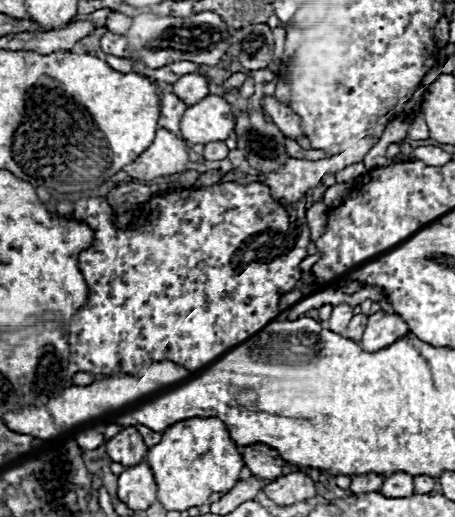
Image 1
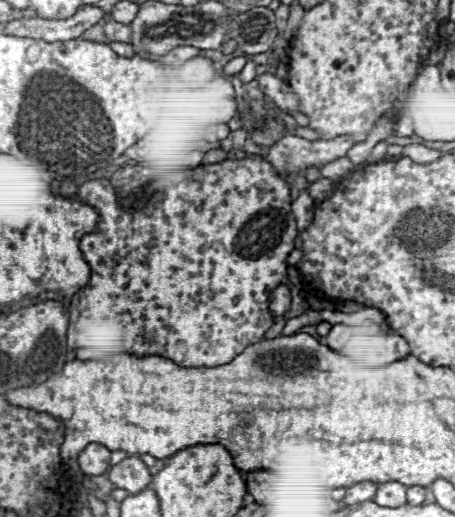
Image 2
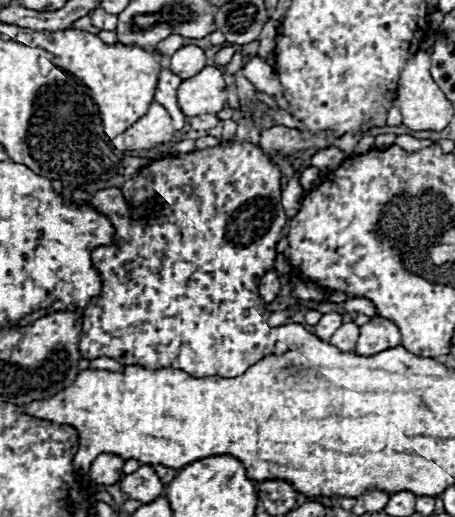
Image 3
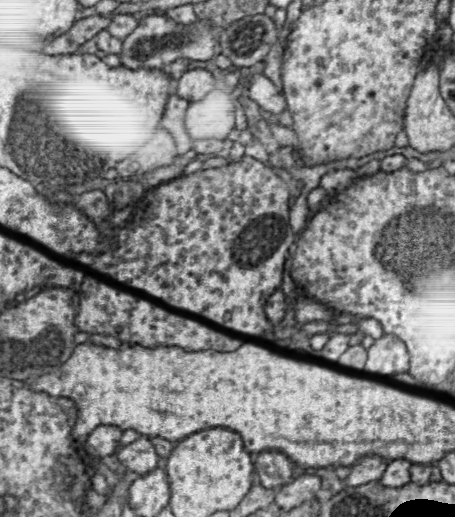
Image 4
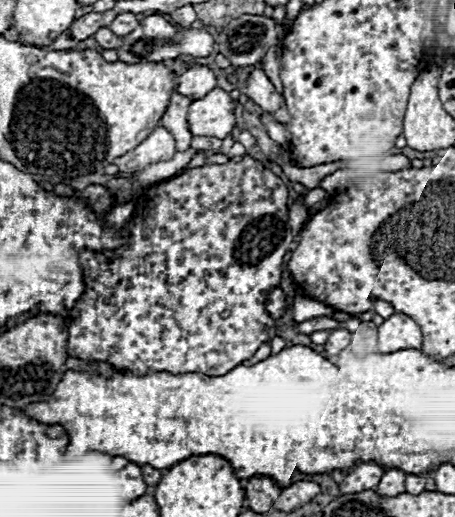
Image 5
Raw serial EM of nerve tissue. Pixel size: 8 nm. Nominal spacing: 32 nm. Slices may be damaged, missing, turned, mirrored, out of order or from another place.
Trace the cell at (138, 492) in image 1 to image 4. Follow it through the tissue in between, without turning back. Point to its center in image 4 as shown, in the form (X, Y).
(149, 494)

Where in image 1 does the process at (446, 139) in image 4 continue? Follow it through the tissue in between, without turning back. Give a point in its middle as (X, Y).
(447, 114)

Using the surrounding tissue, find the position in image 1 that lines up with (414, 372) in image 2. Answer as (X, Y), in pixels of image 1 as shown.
(416, 354)

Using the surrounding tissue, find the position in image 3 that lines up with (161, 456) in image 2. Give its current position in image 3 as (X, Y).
(172, 467)

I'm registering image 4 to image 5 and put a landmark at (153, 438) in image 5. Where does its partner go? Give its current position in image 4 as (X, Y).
(165, 412)

